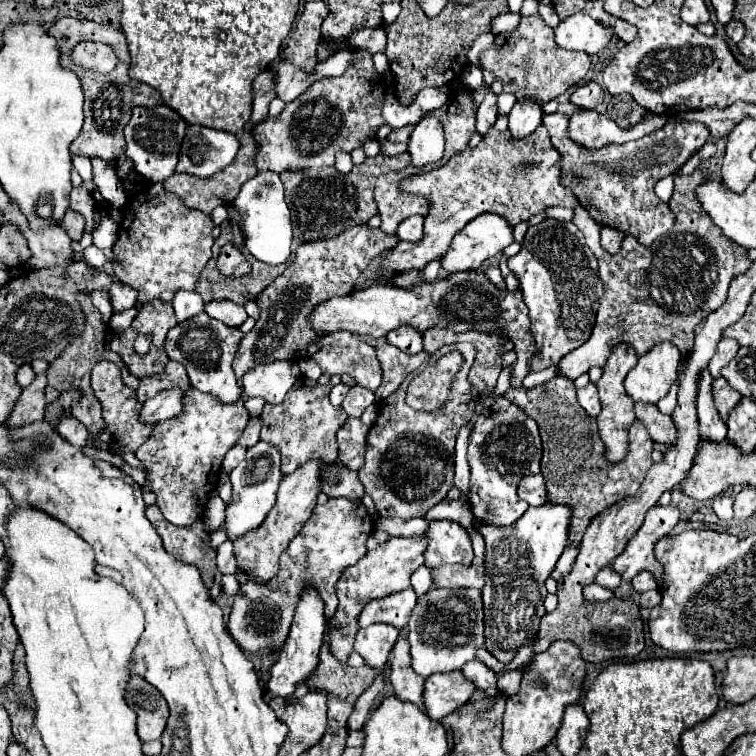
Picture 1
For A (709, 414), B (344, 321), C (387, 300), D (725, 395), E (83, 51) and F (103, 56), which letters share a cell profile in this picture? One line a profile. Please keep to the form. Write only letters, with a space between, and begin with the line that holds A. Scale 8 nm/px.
A
B C
D
E F

